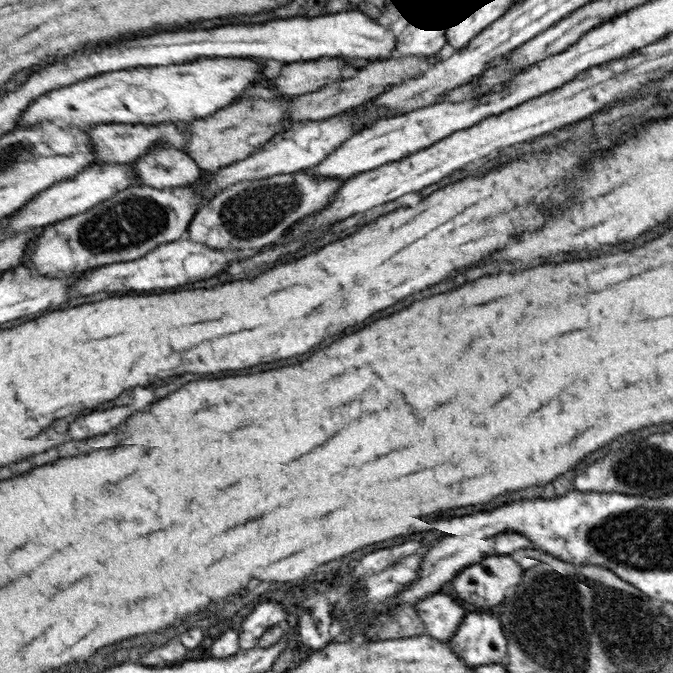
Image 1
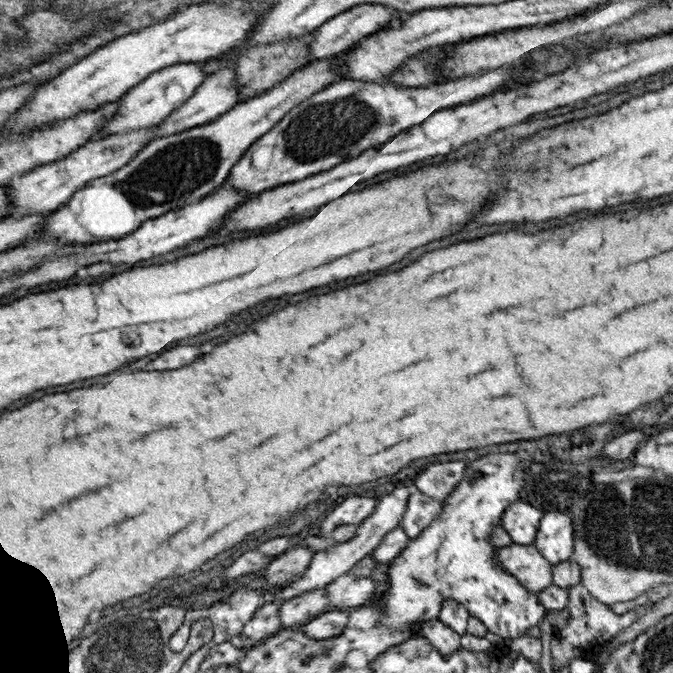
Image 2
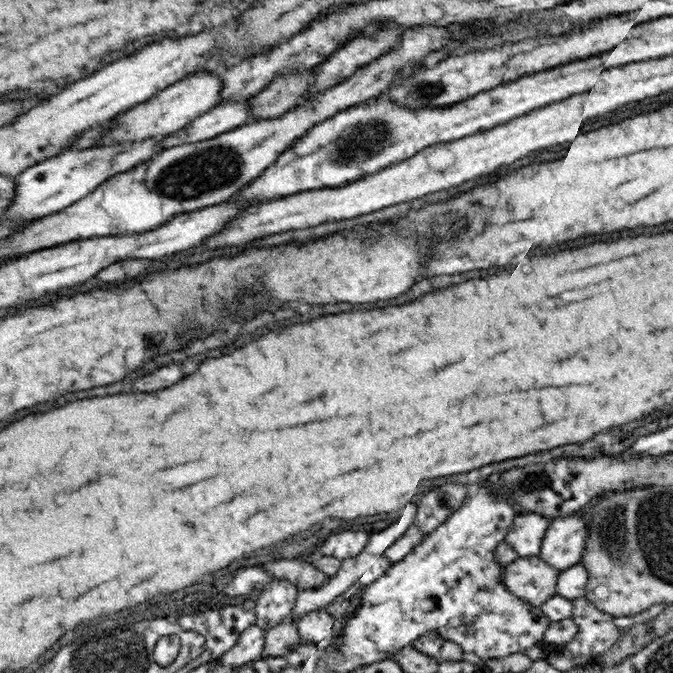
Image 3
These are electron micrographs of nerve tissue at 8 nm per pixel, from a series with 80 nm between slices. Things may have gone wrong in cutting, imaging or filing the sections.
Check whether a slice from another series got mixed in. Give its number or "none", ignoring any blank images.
none

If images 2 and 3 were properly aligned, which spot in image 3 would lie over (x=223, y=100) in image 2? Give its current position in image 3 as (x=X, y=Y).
(x=256, y=110)

